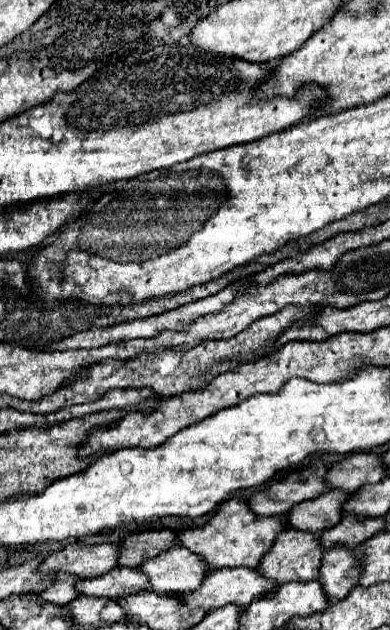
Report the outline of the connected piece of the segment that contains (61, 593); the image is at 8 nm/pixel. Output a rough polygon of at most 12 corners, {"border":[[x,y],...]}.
{"border":[[58,573],[40,593],[42,601],[66,605],[78,593],[78,577]]}

